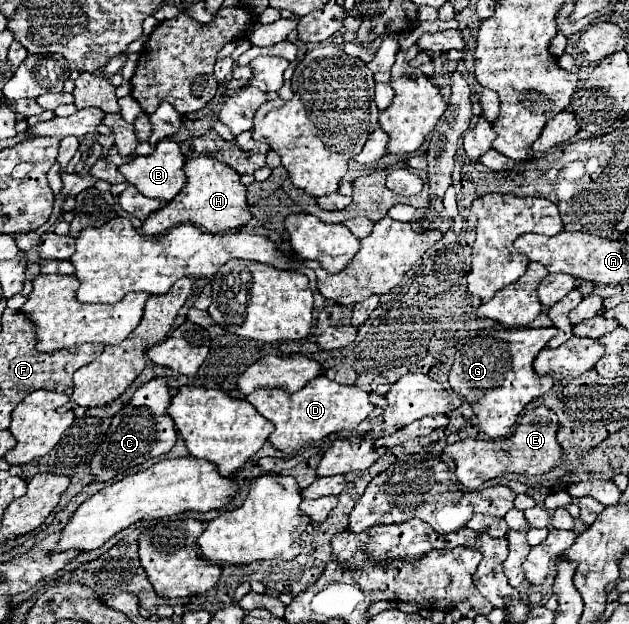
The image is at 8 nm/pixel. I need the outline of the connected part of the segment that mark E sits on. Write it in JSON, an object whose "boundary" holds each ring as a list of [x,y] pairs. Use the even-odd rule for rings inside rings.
{"boundary":[[[534,408],[522,414],[514,434],[510,434],[504,440],[476,440],[466,438],[452,446],[446,446],[444,452],[454,460],[456,464],[456,478],[458,482],[468,488],[476,490],[484,482],[504,476],[508,472],[520,472],[520,474],[544,474],[550,468],[554,468],[562,456],[562,448],[556,442],[556,430],[558,430],[558,418],[556,414],[546,408]]]}

